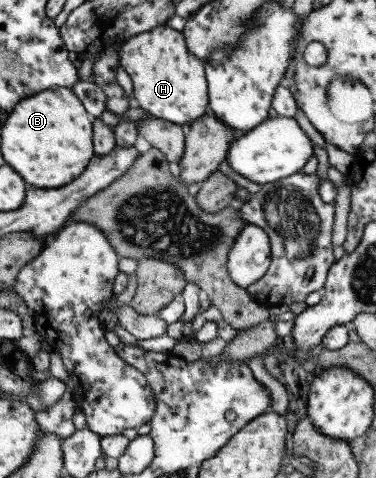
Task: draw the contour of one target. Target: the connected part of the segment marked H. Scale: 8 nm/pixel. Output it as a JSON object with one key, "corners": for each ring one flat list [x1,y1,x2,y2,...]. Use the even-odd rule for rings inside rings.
{"corners":[[164,24,131,36,119,48,118,64,132,79,134,104,154,117,177,125,191,125,208,113,205,61,187,49,182,31]]}

